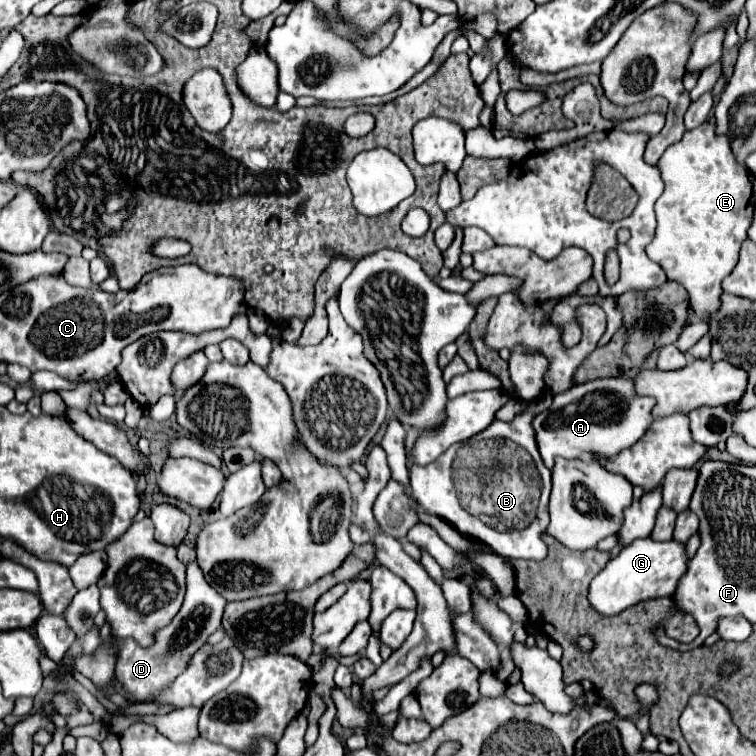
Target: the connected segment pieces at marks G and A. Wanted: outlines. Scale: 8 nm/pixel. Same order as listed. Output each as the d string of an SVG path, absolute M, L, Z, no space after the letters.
M650 537L638 539L622 549L590 583L588 599L590 605L602 615L616 615L626 607L632 607L646 599L656 597L670 597L676 593L678 581L684 577L688 569L688 553L686 545L678 543L676 539L658 543Z
M632 377L594 379L594 381L582 383L578 387L572 387L566 393L554 395L550 409L536 415L536 419L532 423L532 427L536 431L536 441L538 441L540 455L544 459L544 465L548 469L552 469L556 457L580 459L584 455L596 455L600 461L614 459L614 455L618 455L620 451L636 445L648 433L648 429L650 429L650 425L654 421L652 407L654 407L654 399L638 395L636 389L634 389L634 379Z

